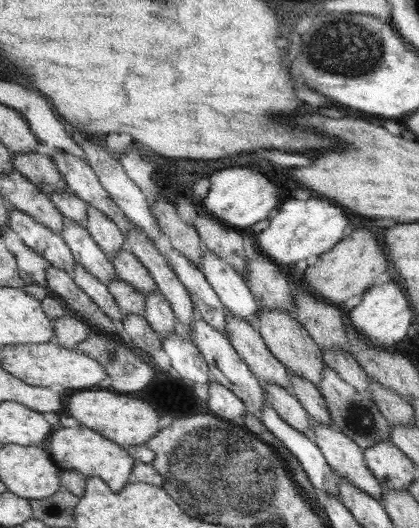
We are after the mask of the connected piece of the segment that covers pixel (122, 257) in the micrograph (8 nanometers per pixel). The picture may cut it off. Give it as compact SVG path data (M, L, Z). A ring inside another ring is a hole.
M122 249L117 254L110 256L110 261L117 271L118 278L133 286L135 290L144 295L158 290L158 284L134 253Z

